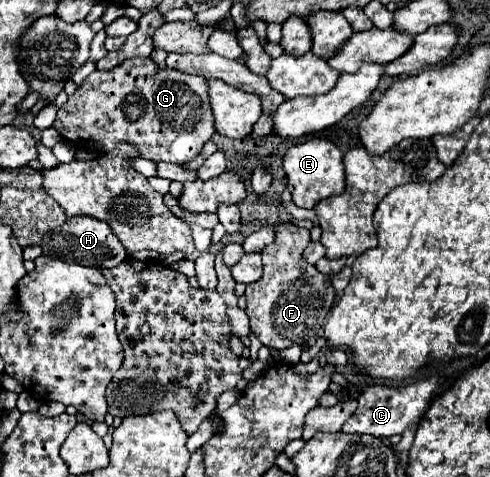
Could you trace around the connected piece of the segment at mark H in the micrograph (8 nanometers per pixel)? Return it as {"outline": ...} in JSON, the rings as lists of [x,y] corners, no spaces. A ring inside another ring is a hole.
{"outline":[[[89,216],[67,218],[63,226],[59,226],[57,230],[49,230],[49,234],[43,236],[41,248],[45,256],[61,258],[65,262],[77,262],[77,264],[93,266],[93,268],[115,268],[117,264],[125,262],[125,258],[129,256],[125,246],[121,246],[121,242],[115,238],[111,226],[107,222],[89,218]]]}

